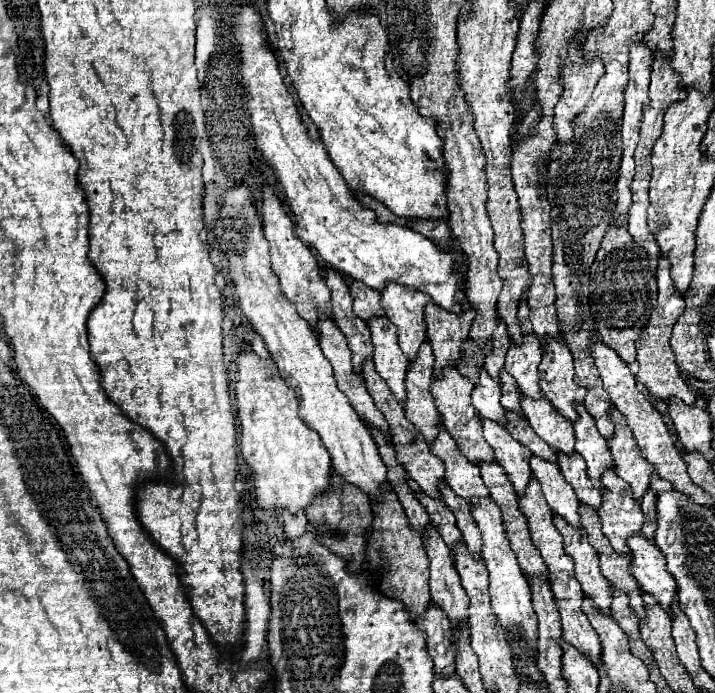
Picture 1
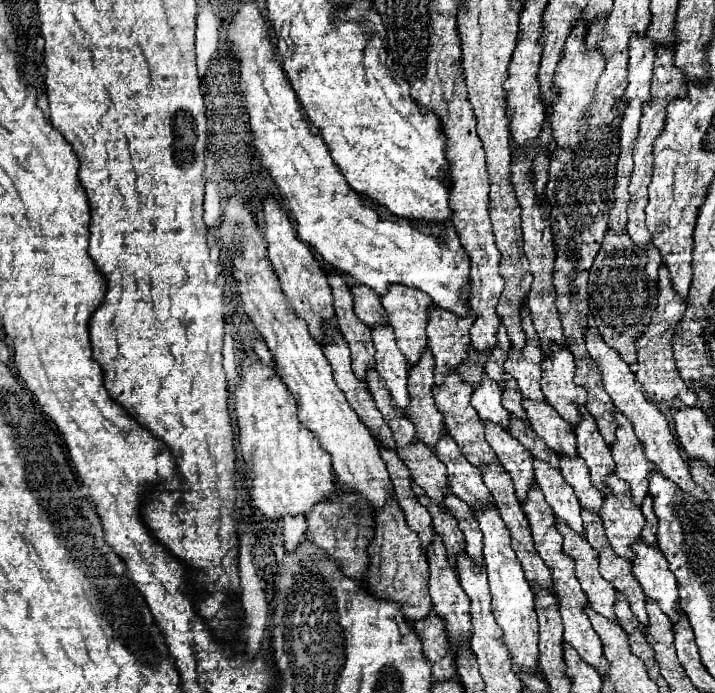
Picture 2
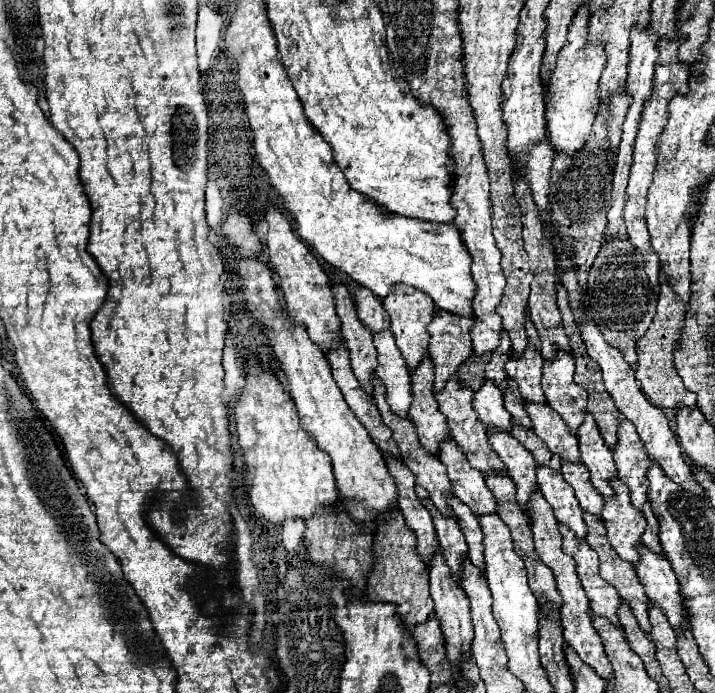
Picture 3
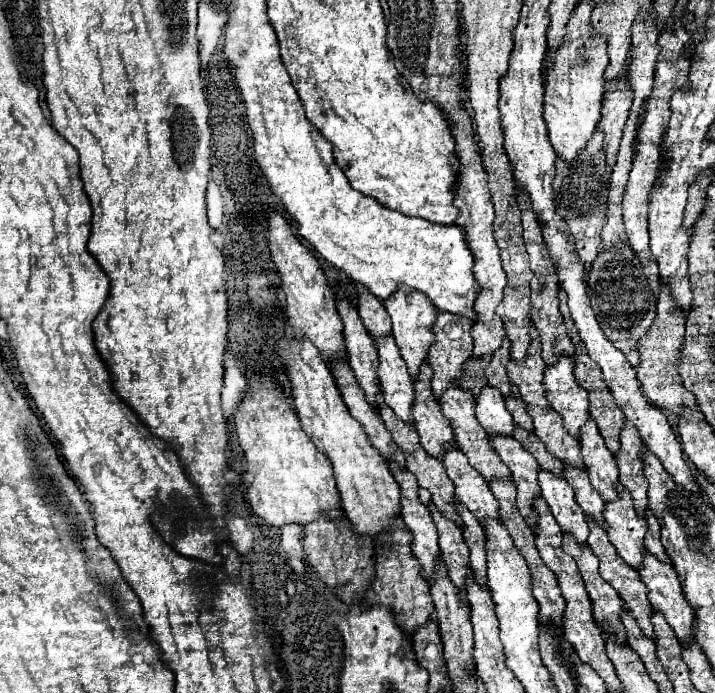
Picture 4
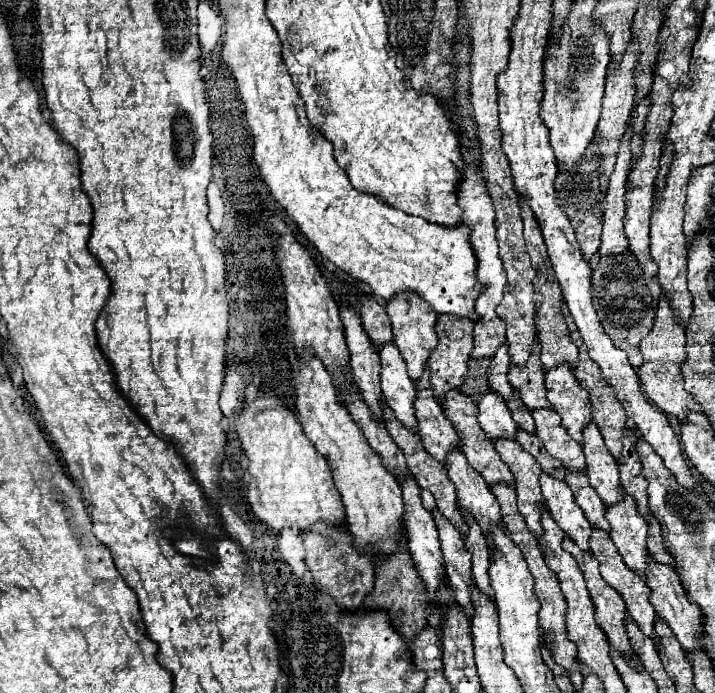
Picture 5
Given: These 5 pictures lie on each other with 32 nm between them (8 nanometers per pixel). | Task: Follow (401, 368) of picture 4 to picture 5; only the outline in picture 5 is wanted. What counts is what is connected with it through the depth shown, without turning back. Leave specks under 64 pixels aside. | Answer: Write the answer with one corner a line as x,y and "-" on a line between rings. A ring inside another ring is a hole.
386,344
380,350
380,378
382,378
382,392
386,404
394,410
396,418
412,430
418,430
418,420
414,412
414,400
416,400
416,386
412,384
404,358
400,356
398,348
394,344

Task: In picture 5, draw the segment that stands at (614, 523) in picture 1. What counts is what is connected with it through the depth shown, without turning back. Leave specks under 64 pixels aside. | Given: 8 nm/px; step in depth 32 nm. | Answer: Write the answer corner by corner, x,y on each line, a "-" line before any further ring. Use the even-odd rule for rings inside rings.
624,494
622,502
608,506
606,518
612,526
610,538
616,544
624,564
640,578
646,578
646,568
650,560
650,552
646,546
648,522
640,516
632,496

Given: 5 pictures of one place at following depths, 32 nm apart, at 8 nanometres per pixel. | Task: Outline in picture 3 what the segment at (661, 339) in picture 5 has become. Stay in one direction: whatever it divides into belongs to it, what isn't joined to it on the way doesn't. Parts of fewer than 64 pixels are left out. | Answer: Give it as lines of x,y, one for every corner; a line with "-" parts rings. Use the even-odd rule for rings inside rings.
660,276
660,298
658,298
658,310
656,316
648,328
648,332
638,340
638,368
636,368
636,378
642,384
644,394
650,398
650,402
658,408
670,408
676,410
676,404
686,404
686,406
696,406
696,394
688,392
682,384
682,378
676,372
674,366
674,350
678,348
682,340
682,328
684,328
684,314
686,308
676,300
672,288
668,288
668,282
664,276

